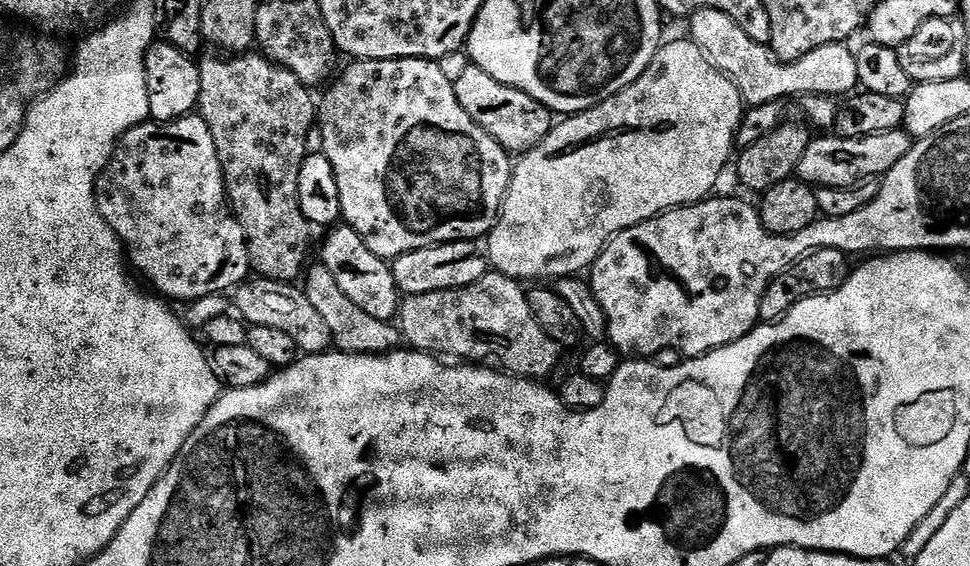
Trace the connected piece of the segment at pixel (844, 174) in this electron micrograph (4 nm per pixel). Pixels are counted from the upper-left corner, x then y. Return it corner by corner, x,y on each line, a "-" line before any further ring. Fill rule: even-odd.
903,128
890,130
886,134
874,134
861,140
842,138
835,134
824,134
808,143
802,162
798,162
795,175
816,188
858,188
867,185
867,180
879,181
893,166
902,162
911,150
914,140

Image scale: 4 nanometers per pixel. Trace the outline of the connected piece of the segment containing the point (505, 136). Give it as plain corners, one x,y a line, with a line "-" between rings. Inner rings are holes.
470,66
462,70
462,78
454,83
462,110
466,110
472,121
486,134
490,134
490,138
494,138
494,142
501,144
509,154
534,150
534,146
538,146
538,142
542,142
546,134
553,130
554,114
549,108
542,106
542,102
530,98
530,94
522,90
500,84
481,68

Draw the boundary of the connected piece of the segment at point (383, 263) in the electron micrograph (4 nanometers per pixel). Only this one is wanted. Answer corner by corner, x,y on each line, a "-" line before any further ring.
336,226
327,233
324,245
320,248
319,259
334,274
338,287
350,302
355,302
366,314
374,318
395,321
400,310
402,293
394,282
394,274
389,261
384,260
366,242
362,242
360,235
347,226

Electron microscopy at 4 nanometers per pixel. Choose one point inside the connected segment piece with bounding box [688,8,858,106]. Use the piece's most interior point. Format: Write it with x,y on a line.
760,78

